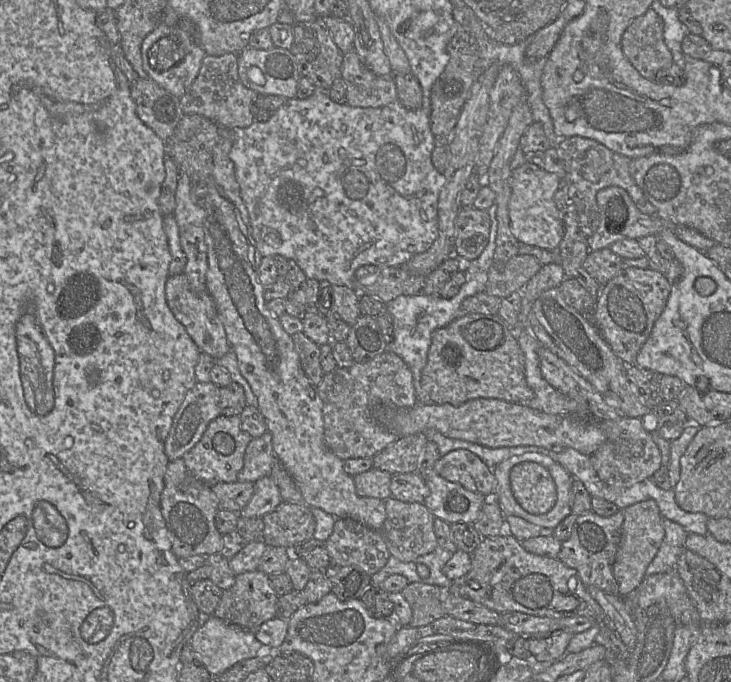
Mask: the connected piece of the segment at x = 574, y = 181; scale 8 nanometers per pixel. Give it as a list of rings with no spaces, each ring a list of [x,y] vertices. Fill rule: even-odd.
[[[578,136],[558,139],[554,145],[566,170],[562,185],[567,188],[568,196],[576,207],[579,228],[585,239],[592,236],[599,227],[600,212],[596,195],[600,190],[608,187],[615,186],[626,190],[640,212],[651,217],[656,216],[656,208],[647,200],[631,175],[631,159],[609,150],[594,140]]]

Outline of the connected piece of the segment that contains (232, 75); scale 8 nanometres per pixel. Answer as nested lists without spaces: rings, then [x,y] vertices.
[[[227,53],[221,56],[204,56],[196,79],[180,98],[184,114],[202,115],[229,130],[246,128],[255,121],[251,104],[258,93],[241,82],[238,75],[238,55]]]

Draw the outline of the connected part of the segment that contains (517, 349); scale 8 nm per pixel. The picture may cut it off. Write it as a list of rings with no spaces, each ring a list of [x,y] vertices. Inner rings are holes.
[[[462,313],[447,326],[433,332],[427,364],[422,370],[421,387],[430,403],[454,407],[478,398],[525,404],[534,395],[526,382],[524,355],[511,326],[498,315],[480,313]]]

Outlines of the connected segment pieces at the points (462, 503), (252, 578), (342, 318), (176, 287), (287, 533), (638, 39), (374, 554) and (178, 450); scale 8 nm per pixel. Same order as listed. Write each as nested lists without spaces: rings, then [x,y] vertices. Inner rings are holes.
[[[435,472],[424,475],[429,495],[423,501],[426,508],[449,524],[474,523],[481,514],[486,498],[450,482]]]
[[[257,569],[235,576],[233,586],[222,592],[221,599],[212,614],[228,624],[255,632],[264,622],[277,615],[279,595],[273,588],[270,577]]]
[[[332,286],[332,304],[325,317],[329,326],[331,343],[345,342],[350,329],[361,316],[359,293],[345,286]]]
[[[169,275],[165,284],[167,304],[175,318],[183,325],[200,351],[214,359],[221,358],[231,347],[228,342],[224,326],[218,316],[212,297],[207,290],[195,291],[185,275]]]
[[[282,501],[274,510],[262,517],[262,540],[271,547],[284,547],[290,551],[297,545],[314,538],[315,519],[306,504]]]
[[[651,7],[625,29],[621,49],[635,70],[649,80],[656,81],[660,70],[675,63],[664,42],[663,21]]]
[[[348,517],[336,518],[333,531],[324,543],[332,564],[356,566],[370,576],[381,570],[390,557],[381,530],[374,530]]]
[[[197,382],[187,393],[165,441],[169,461],[182,458],[200,441],[209,423],[221,415],[219,389],[212,382]]]

